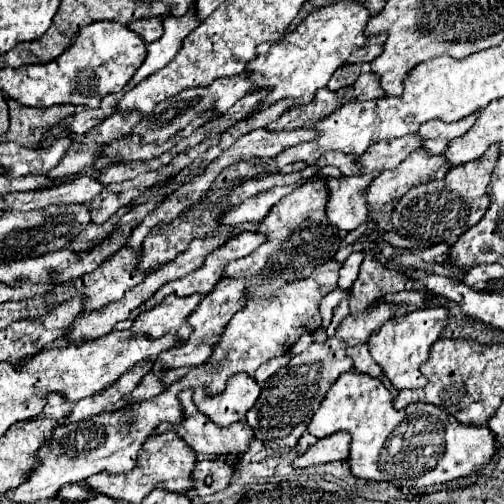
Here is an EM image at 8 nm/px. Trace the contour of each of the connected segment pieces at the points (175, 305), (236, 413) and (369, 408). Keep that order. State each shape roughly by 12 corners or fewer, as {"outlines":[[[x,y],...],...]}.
{"outlines":[[[205,294],[167,296],[133,322],[133,332],[191,336],[189,314]],[[233,376],[221,396],[193,402],[217,426],[245,420],[261,388],[253,376]],[[339,376],[307,430],[347,430],[353,476],[397,488],[479,472],[487,426],[395,410],[381,380]]]}

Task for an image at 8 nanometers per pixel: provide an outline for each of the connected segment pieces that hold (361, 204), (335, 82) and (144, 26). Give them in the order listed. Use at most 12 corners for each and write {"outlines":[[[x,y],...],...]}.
{"outlines":[[[379,176],[327,178],[327,218],[351,232],[369,218],[365,188]],[[343,64],[331,76],[327,88],[341,90],[361,74],[359,64]],[[163,18],[135,20],[129,24],[145,42],[163,36]]]}

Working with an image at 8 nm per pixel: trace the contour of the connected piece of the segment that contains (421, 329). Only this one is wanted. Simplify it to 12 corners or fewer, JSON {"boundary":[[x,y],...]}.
{"boundary":[[445,306],[387,320],[369,338],[397,390],[423,388],[419,366],[447,328]]}

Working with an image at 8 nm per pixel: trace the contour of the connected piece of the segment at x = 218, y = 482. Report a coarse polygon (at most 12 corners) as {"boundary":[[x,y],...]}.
{"boundary":[[197,460],[191,472],[197,496],[229,486],[225,460]]}

